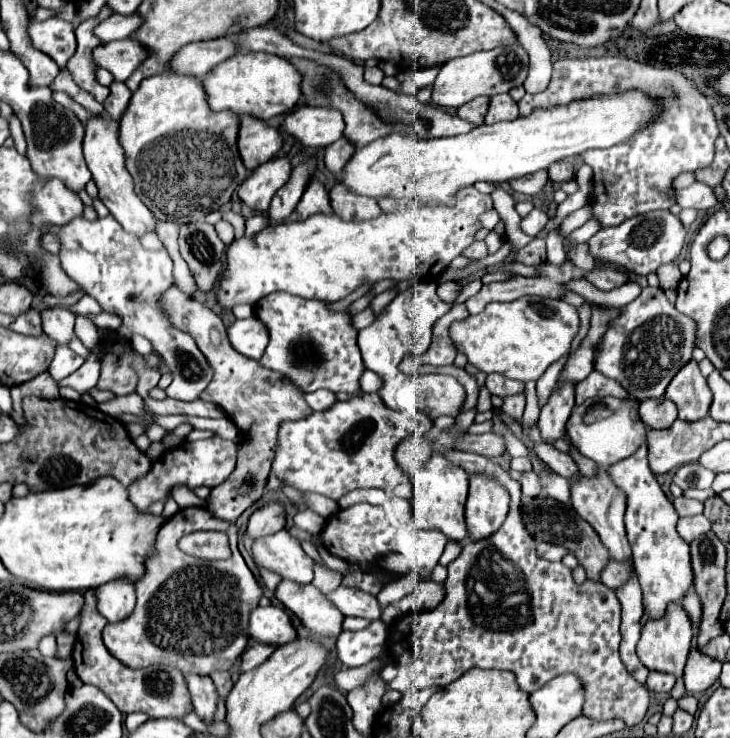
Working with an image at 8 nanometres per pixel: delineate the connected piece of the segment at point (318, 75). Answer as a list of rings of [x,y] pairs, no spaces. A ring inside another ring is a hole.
[[[291,57],[287,59],[301,75],[301,99],[305,105],[311,107],[331,107],[331,109],[339,109],[345,121],[345,137],[349,137],[349,141],[355,143],[355,147],[367,145],[369,141],[375,141],[377,137],[385,137],[393,131],[403,131],[405,125],[403,123],[385,123],[381,121],[381,117],[377,117],[377,113],[373,113],[373,109],[369,105],[363,105],[363,101],[359,101],[345,85],[341,75],[337,75],[335,71],[331,71],[329,67],[319,65],[317,61],[309,61],[303,57]]]

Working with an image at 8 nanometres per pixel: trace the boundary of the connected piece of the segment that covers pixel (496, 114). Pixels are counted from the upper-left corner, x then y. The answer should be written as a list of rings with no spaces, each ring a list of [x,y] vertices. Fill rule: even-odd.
[[[509,93],[493,95],[489,99],[489,111],[485,115],[485,123],[497,123],[497,121],[513,121],[519,117],[517,103],[511,99]]]

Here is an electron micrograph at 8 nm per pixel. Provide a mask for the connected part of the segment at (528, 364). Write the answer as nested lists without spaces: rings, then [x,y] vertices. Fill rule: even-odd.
[[[521,297],[515,303],[493,303],[479,315],[471,315],[465,321],[455,321],[451,325],[453,341],[457,351],[465,353],[469,363],[485,373],[501,373],[509,379],[517,381],[537,381],[549,365],[559,361],[571,351],[571,343],[579,333],[579,313],[573,305],[565,301],[545,301],[541,297]]]

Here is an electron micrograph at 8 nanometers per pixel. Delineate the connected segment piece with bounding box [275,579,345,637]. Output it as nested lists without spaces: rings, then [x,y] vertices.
[[[283,579],[275,589],[275,597],[291,609],[313,635],[335,637],[341,633],[345,615],[311,583],[301,585]]]

